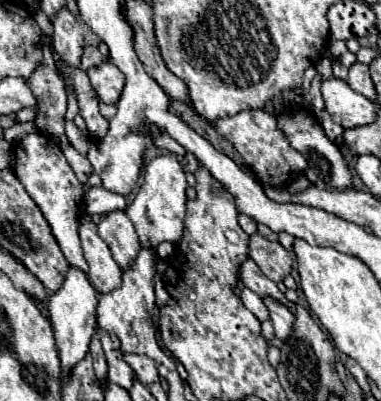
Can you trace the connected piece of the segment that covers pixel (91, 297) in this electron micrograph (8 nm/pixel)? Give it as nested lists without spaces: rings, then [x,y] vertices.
[[[70,267],[70,271],[66,273],[62,287],[48,299],[48,313],[50,313],[48,319],[54,329],[58,357],[62,363],[62,381],[70,377],[74,365],[80,363],[88,353],[88,345],[96,327],[96,305],[98,305],[96,289],[90,285],[86,275],[74,267]]]

